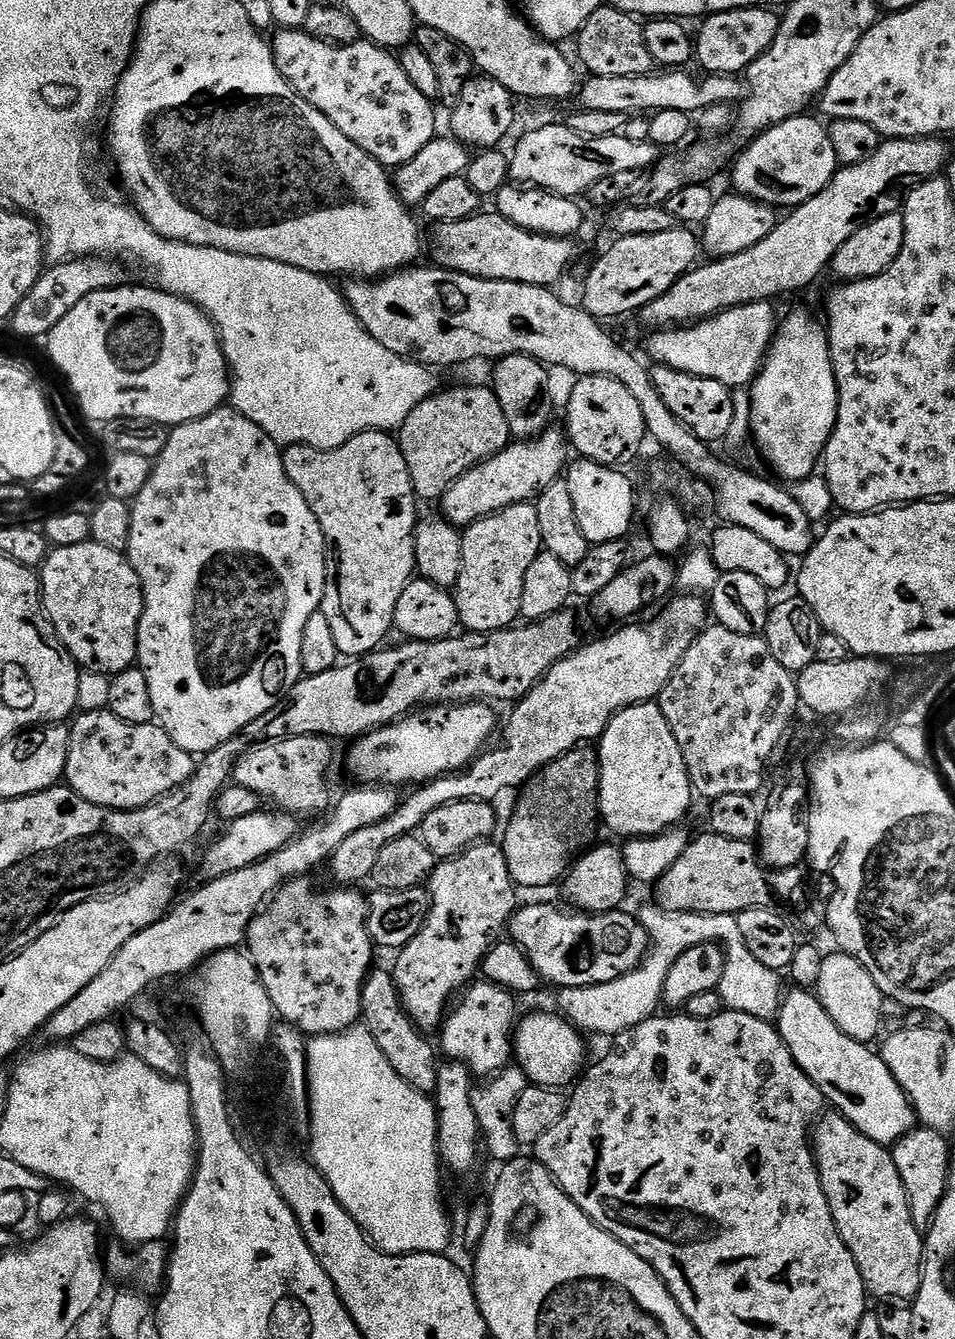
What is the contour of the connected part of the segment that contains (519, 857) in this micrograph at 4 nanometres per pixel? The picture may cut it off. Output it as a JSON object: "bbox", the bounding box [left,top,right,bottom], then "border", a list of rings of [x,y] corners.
{"bbox":[502,746,600,889],"border":[[[578,746],[562,758],[550,762],[539,776],[533,776],[524,785],[519,796],[520,801],[508,820],[508,829],[504,832],[504,840],[502,839],[512,883],[521,889],[548,888],[567,873],[573,857],[593,843],[592,835],[595,834],[596,824],[598,828],[600,820],[600,757],[597,749],[592,746]]]}

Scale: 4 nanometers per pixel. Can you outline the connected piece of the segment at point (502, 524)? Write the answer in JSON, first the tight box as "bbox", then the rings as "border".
{"bbox":[454,503,542,632],"border":[[[535,503],[515,504],[463,529],[462,574],[454,595],[460,624],[470,632],[497,632],[521,619],[522,581],[530,562],[542,551]]]}

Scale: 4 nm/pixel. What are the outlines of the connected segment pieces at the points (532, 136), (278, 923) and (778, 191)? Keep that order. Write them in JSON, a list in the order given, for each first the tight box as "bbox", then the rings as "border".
[{"bbox":[508,123,661,198],"border":[[[567,123],[548,124],[545,128],[536,128],[528,132],[516,144],[516,149],[511,149],[510,163],[508,165],[509,177],[517,185],[542,188],[545,192],[553,192],[556,196],[567,196],[569,198],[583,197],[598,182],[598,178],[606,178],[609,174],[619,174],[630,170],[634,174],[651,169],[661,159],[661,149],[648,140],[642,142],[630,142],[623,134],[607,136],[606,138],[590,138],[578,134],[574,129],[568,127]]]},{"bbox":[246,876,374,1038],"border":[[[298,876],[276,889],[266,910],[250,922],[246,952],[270,994],[275,1015],[311,1038],[357,1027],[364,979],[374,968],[374,945],[368,933],[368,896],[352,886],[332,886],[329,892],[319,892],[308,879]]]},{"bbox":[732,114,838,210],"border":[[[809,114],[791,116],[780,124],[774,124],[759,133],[760,136],[740,157],[732,168],[732,184],[741,196],[748,196],[763,204],[770,204],[777,210],[791,210],[805,204],[810,198],[822,194],[826,186],[833,180],[838,171],[838,161],[834,154],[834,142],[830,142],[827,127],[819,124]]]}]

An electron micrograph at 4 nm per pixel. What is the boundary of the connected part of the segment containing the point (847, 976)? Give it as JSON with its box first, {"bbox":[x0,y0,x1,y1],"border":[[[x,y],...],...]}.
{"bbox":[814,951,885,1045],"border":[[[833,951],[834,954],[825,955],[822,962],[822,975],[818,978],[814,995],[820,1005],[830,1014],[830,1018],[838,1026],[842,1034],[854,1038],[860,1044],[871,1045],[876,1035],[882,1032],[885,1018],[882,1012],[884,995],[878,990],[878,982],[870,978],[870,970],[862,966],[854,957],[847,956],[842,951]]]}

